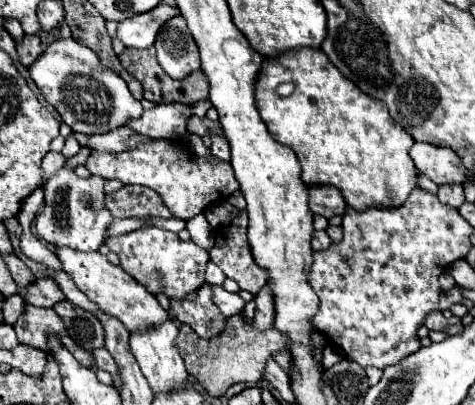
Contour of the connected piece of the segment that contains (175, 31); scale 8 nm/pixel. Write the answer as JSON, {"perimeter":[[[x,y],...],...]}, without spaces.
{"perimeter":[[[175,16],[163,24],[157,34],[155,48],[161,68],[175,80],[189,76],[201,66],[199,48],[187,30],[183,16]]]}

